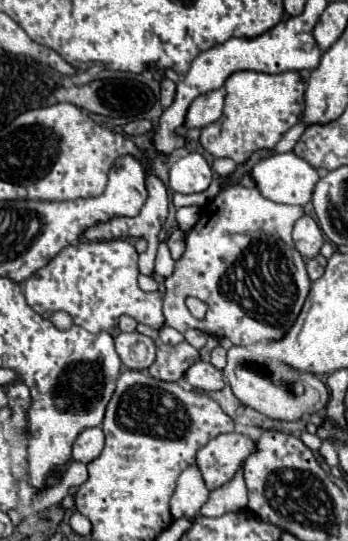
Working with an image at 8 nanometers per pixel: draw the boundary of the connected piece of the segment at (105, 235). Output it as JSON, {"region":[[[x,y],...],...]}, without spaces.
{"region":[[[148,169],[146,171],[146,191],[148,191],[148,199],[142,205],[138,217],[112,217],[110,221],[100,223],[96,227],[88,227],[82,237],[88,241],[110,241],[110,239],[126,239],[126,237],[144,237],[148,241],[148,249],[144,253],[140,253],[140,273],[144,275],[152,275],[154,271],[154,259],[156,259],[156,247],[158,247],[158,233],[166,221],[168,215],[168,189],[164,187],[164,183]]]}

